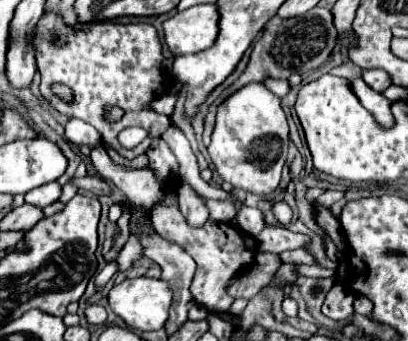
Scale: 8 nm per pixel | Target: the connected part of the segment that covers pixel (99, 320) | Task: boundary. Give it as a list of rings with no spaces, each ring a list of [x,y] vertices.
[[[89,305],[85,309],[85,319],[91,325],[103,325],[107,321],[107,311],[101,305]]]

